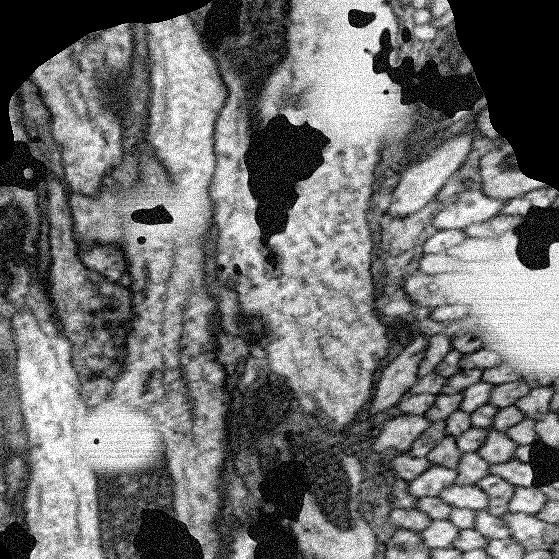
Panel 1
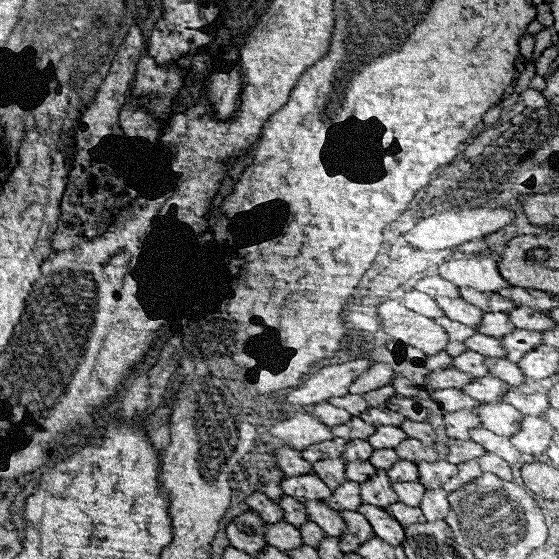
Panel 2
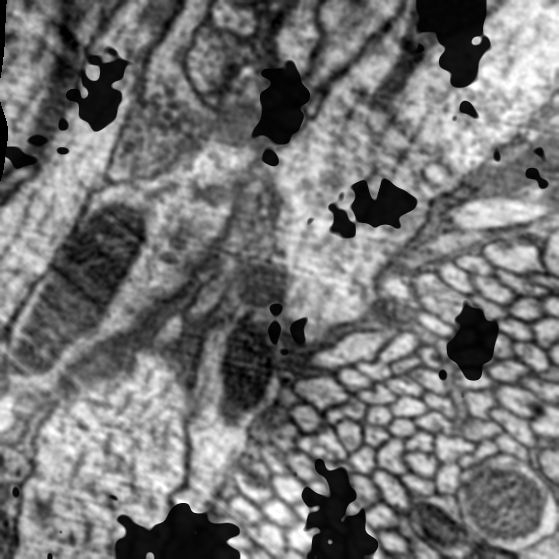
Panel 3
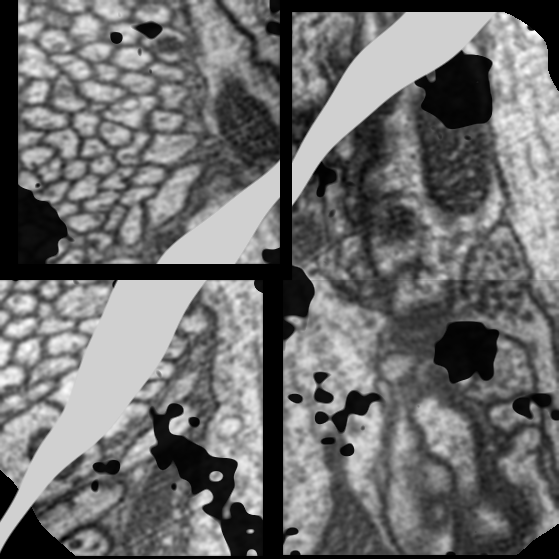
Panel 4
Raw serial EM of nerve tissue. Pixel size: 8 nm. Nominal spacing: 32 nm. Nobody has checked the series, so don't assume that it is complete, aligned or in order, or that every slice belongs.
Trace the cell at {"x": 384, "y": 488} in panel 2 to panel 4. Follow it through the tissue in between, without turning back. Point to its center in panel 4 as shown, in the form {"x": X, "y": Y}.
{"x": 66, "y": 142}

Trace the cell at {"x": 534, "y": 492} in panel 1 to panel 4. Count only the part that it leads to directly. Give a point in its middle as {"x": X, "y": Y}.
{"x": 37, "y": 92}

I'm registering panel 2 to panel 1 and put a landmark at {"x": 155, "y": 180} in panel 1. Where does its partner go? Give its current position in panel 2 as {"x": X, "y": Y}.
{"x": 224, "y": 87}

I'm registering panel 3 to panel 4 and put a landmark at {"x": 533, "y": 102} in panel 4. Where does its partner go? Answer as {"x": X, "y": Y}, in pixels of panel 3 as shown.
{"x": 7, "y": 253}

